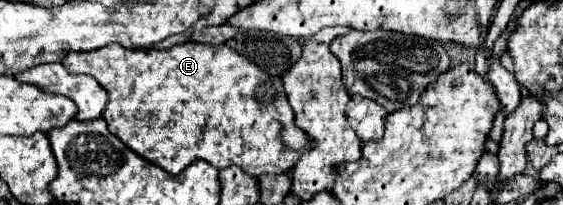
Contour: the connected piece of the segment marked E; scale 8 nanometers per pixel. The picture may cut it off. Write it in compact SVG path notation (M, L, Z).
M181 43L171 49L123 49L105 45L85 53L69 53L61 63L69 73L85 73L99 81L109 93L109 103L103 111L109 131L137 155L171 175L179 175L187 165L199 159L213 163L217 169L237 165L251 177L263 173L279 175L289 171L301 153L315 143L295 125L295 115L281 79L261 71L227 45L205 47L201 43Z

